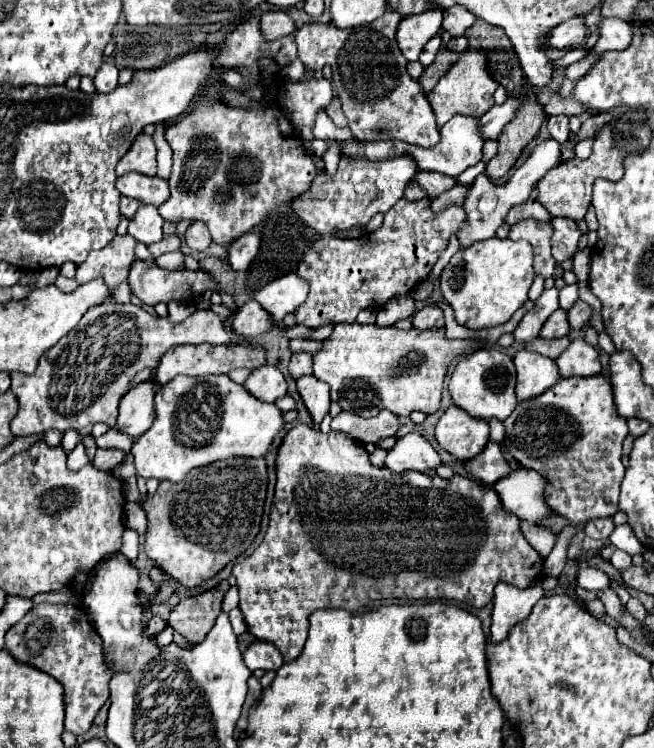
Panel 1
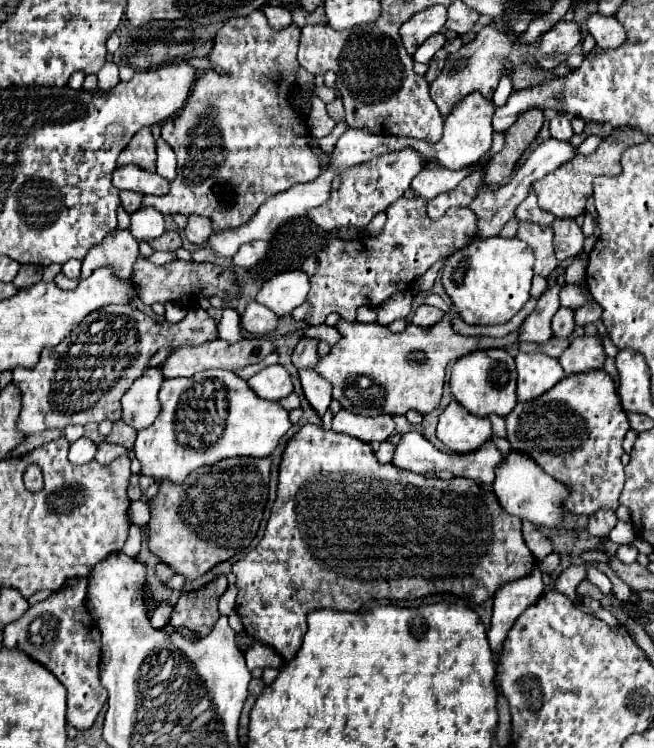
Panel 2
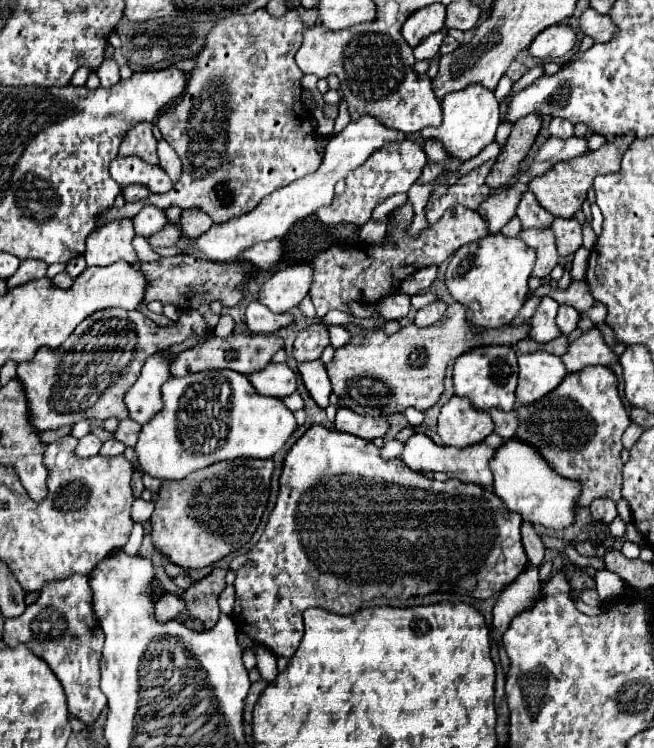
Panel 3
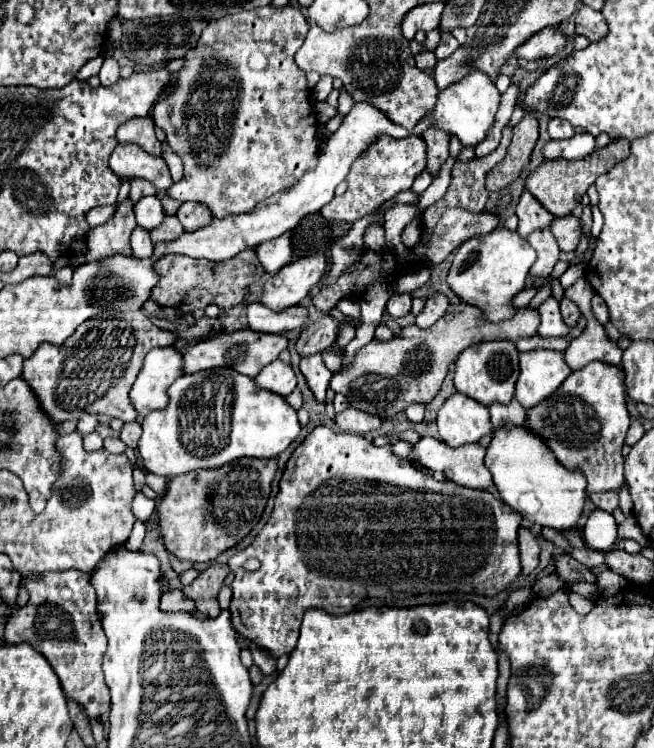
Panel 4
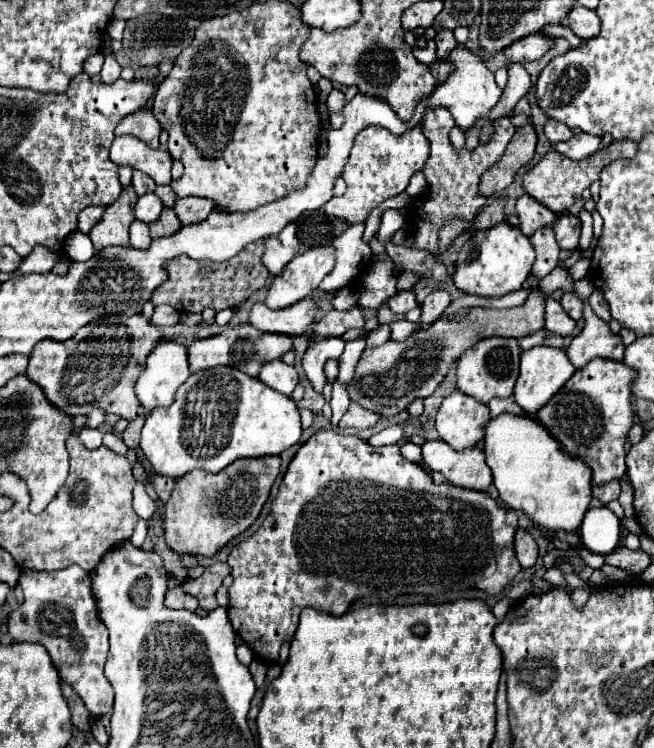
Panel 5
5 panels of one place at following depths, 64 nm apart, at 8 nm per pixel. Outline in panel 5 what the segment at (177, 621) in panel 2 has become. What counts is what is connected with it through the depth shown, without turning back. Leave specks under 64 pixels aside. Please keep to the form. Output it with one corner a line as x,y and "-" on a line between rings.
216,562
204,570
204,574
196,580
188,580
182,584
182,590
194,598
198,598
198,604
202,610
212,612
218,602
216,602
216,590
222,586
222,580
230,574
228,564

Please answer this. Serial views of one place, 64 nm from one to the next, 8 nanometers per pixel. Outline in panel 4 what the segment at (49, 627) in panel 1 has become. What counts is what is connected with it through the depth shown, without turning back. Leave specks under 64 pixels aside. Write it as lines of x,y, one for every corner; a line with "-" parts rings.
66,570
34,578
22,580
22,586
30,592
30,602
8,616
4,638
8,644
26,642
36,648
60,678
66,698
80,704
88,718
100,718
110,710
110,694
102,676
106,636
96,612
96,592
90,584
90,574

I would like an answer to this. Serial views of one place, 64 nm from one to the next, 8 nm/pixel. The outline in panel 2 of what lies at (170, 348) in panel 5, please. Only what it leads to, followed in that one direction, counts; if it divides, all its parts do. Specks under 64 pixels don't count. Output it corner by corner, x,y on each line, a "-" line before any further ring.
148,368
144,376
140,376
132,388
122,396
122,420
124,424
130,424
132,428
148,428
158,412
160,412
160,402
158,402
158,390
162,384
162,374
160,368

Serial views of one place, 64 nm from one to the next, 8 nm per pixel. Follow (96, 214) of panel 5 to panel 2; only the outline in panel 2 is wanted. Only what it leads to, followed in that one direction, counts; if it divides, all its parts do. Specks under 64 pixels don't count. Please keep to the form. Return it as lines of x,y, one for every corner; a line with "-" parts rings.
256,10
256,12
250,12
248,16
244,18
230,18
222,30
216,34
216,40
214,40
214,48
212,48
212,54
210,54
210,62
220,66
222,70
228,70
228,76
222,76
214,70
206,70
194,84
194,90
192,90
192,96
188,98
188,104
182,108
180,116
176,116
174,120
168,120
162,124
162,138
172,146
172,150
176,152
176,158
178,158
178,168
176,168
176,180
170,182
170,192
168,196
146,196
144,198
144,204
146,206
154,206
158,212
162,212
164,216
166,214
184,214
184,216
190,216
190,214
196,214
196,216
206,216
210,218
212,222
212,228
214,232
220,232
220,230
232,230
234,226
238,224
244,224
252,218
252,214
256,212
256,208
260,208
260,204
264,204
264,200
272,198
272,194
278,194
278,192
284,192
296,184
304,184
304,182
312,182
316,178
316,174
320,174
320,162
314,154
314,150
310,148
310,134
308,134
308,128
302,120
302,116
292,108
290,104
290,96
292,96
292,86
296,84
296,68
298,68
298,60
296,60
296,52
298,52
298,38
300,38
300,28
298,26
288,26
286,30
280,30
280,32
274,32
268,22
266,22
266,16

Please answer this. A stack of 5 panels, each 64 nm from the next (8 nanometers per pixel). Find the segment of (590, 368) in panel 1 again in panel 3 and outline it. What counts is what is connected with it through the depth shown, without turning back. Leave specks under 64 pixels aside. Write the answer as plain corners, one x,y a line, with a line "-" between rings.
592,328
570,344
562,356
562,362
568,372
580,372
586,366
612,366
618,362
618,358
604,342
600,330

